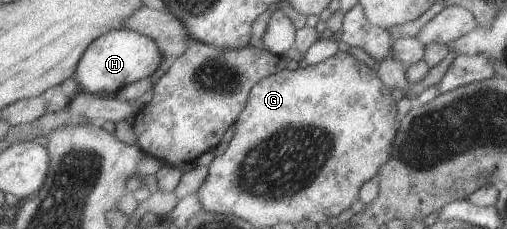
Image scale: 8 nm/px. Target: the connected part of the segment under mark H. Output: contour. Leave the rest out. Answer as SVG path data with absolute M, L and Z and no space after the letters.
M129 27L112 30L87 49L76 74L81 90L96 95L117 96L126 86L153 77L161 68L164 52L159 43Z

